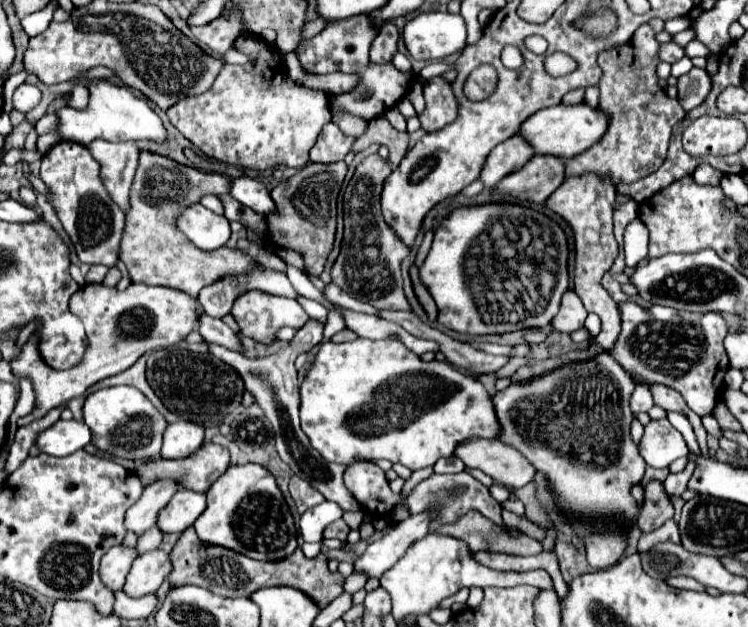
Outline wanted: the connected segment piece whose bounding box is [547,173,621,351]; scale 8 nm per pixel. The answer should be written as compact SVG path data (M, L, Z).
M595 173L571 175L565 183L547 199L547 207L567 219L575 231L577 257L575 257L575 293L583 301L589 313L597 313L601 317L603 329L597 335L597 343L601 349L611 351L619 333L621 333L621 313L619 305L611 299L611 295L601 287L601 277L611 269L619 249L613 237L613 207L615 207L615 185L609 177L599 177Z

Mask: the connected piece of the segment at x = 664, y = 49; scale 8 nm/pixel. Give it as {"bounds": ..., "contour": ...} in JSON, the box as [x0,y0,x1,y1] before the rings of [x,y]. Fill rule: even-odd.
{"bounds":[661,43,685,63],"contour":[[[665,43],[665,45],[661,45],[661,61],[675,63],[675,61],[679,61],[683,57],[685,57],[685,47],[681,47],[677,43]]]}

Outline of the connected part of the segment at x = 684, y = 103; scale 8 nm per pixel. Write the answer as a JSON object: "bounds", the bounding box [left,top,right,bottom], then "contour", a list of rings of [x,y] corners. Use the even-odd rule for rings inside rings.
{"bounds":[679,67,711,111],"contour":[[[693,67],[687,75],[679,77],[679,103],[685,111],[691,111],[695,107],[699,107],[709,91],[711,91],[711,77],[707,73],[703,73],[703,69]]]}

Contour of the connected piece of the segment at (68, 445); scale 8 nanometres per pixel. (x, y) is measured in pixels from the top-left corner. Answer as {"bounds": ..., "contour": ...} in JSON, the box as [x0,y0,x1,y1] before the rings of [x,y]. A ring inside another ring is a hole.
{"bounds":[37,419,91,457],"contour":[[[59,419],[53,427],[37,437],[37,447],[41,453],[53,457],[67,457],[83,449],[91,441],[91,429],[83,421],[63,421]]]}

